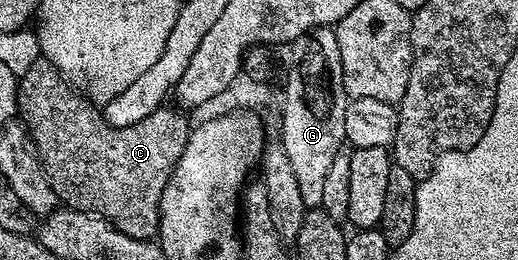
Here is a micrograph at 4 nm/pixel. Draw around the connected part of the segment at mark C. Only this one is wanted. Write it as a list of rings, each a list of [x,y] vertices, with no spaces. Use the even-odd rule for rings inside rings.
[[[45,57],[31,63],[31,71],[24,73],[17,82],[17,111],[20,124],[29,132],[34,145],[40,147],[41,163],[45,167],[45,174],[49,177],[58,202],[73,210],[108,218],[118,231],[129,235],[131,239],[156,238],[161,227],[163,187],[167,187],[171,171],[175,171],[175,163],[179,163],[179,155],[183,155],[183,147],[187,147],[187,139],[191,132],[191,124],[189,125],[188,119],[185,118],[188,116],[180,108],[162,107],[151,111],[147,119],[131,123],[131,127],[116,129],[107,124],[105,114],[98,106],[89,103],[84,106],[85,121],[79,122],[77,133],[73,133],[77,101],[79,102],[79,97],[73,86]]]

